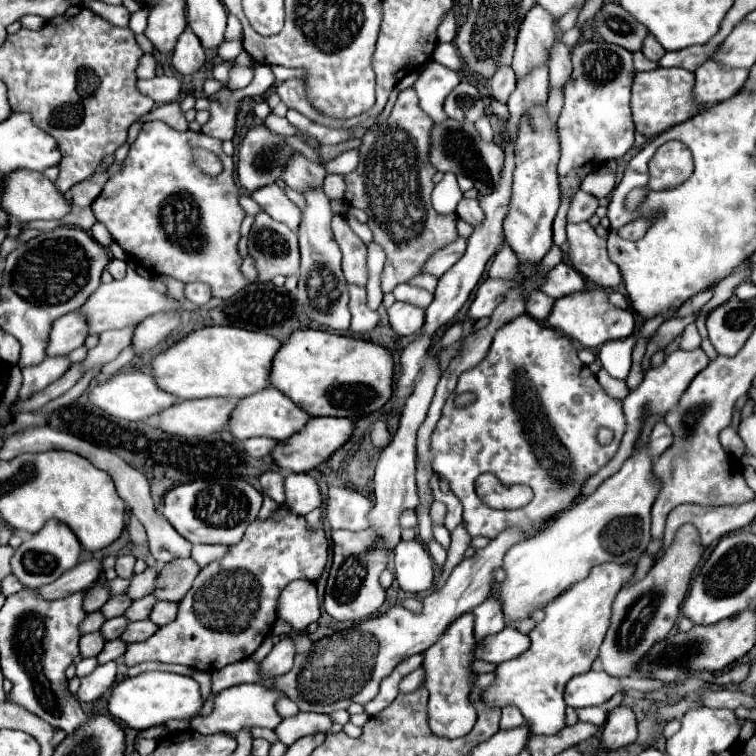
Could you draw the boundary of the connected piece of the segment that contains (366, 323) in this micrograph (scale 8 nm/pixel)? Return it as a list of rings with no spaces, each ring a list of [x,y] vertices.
[[[348,285],[348,293],[350,293],[350,313],[352,313],[350,331],[356,335],[358,333],[370,333],[378,323],[378,313],[368,309],[364,287]]]

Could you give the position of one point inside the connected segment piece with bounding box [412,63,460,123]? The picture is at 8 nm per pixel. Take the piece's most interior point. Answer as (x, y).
(435, 81)

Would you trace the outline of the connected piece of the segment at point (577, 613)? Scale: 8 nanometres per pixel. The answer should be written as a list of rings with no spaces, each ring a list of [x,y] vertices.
[[[618,563],[596,565],[582,583],[574,583],[570,589],[544,605],[544,619],[528,633],[532,641],[530,649],[512,661],[496,665],[496,679],[484,689],[482,701],[500,709],[508,705],[518,707],[534,735],[558,733],[566,725],[564,687],[574,675],[590,671],[610,623],[614,597],[632,573],[634,567]]]

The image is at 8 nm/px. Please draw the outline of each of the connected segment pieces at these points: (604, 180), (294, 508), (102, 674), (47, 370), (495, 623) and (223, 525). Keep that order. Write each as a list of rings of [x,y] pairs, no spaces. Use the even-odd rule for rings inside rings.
[[[606,167],[596,169],[594,173],[590,173],[590,175],[582,181],[582,191],[594,195],[596,199],[608,197],[614,187],[616,187],[616,175],[610,173]]]
[[[290,473],[284,481],[286,489],[286,507],[296,515],[306,515],[312,509],[320,507],[320,489],[314,477],[306,473]]]
[[[110,661],[106,665],[98,665],[88,677],[82,679],[76,699],[80,699],[82,703],[96,701],[104,691],[108,691],[114,685],[114,679],[116,679],[116,663],[114,661]]]
[[[56,355],[56,357],[46,357],[40,365],[22,369],[24,383],[20,389],[20,397],[28,397],[30,393],[36,393],[36,391],[44,389],[46,385],[54,383],[68,371],[70,365],[72,365],[72,361],[68,359],[68,355]]]
[[[488,597],[484,603],[480,603],[474,611],[476,615],[476,629],[474,629],[474,637],[480,641],[482,637],[494,635],[498,631],[502,631],[504,625],[504,613],[502,613],[502,603],[498,601],[498,597]]]
[[[242,479],[192,481],[174,487],[164,495],[162,515],[190,543],[224,543],[234,545],[242,539],[246,527],[256,519],[262,505],[262,495]]]

